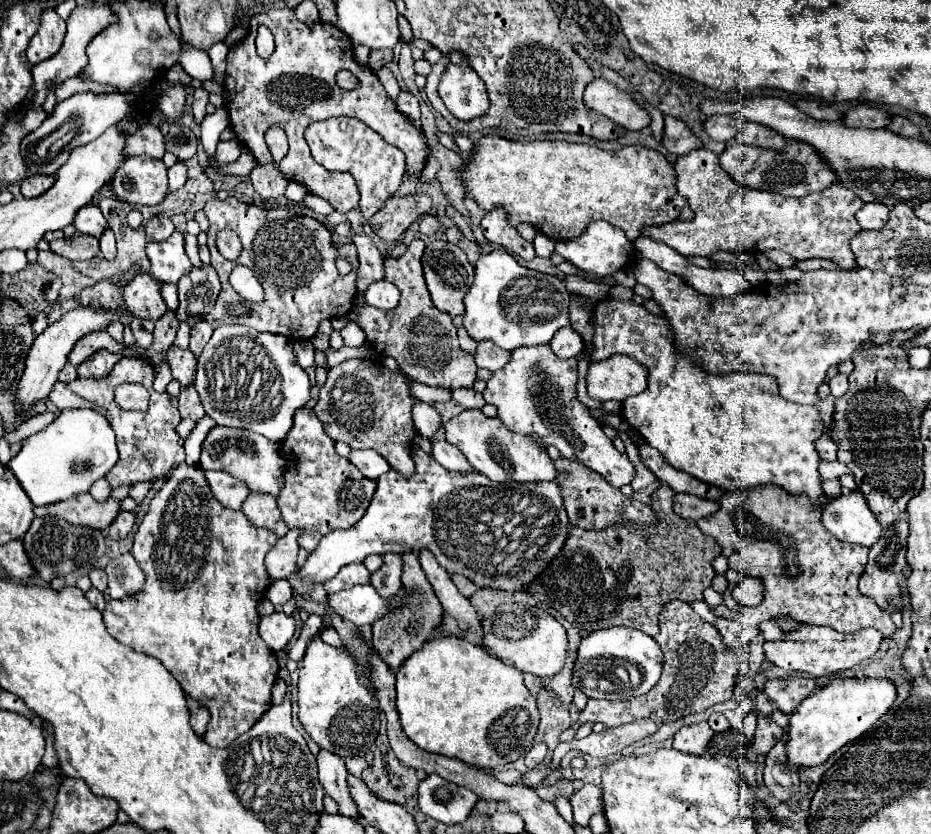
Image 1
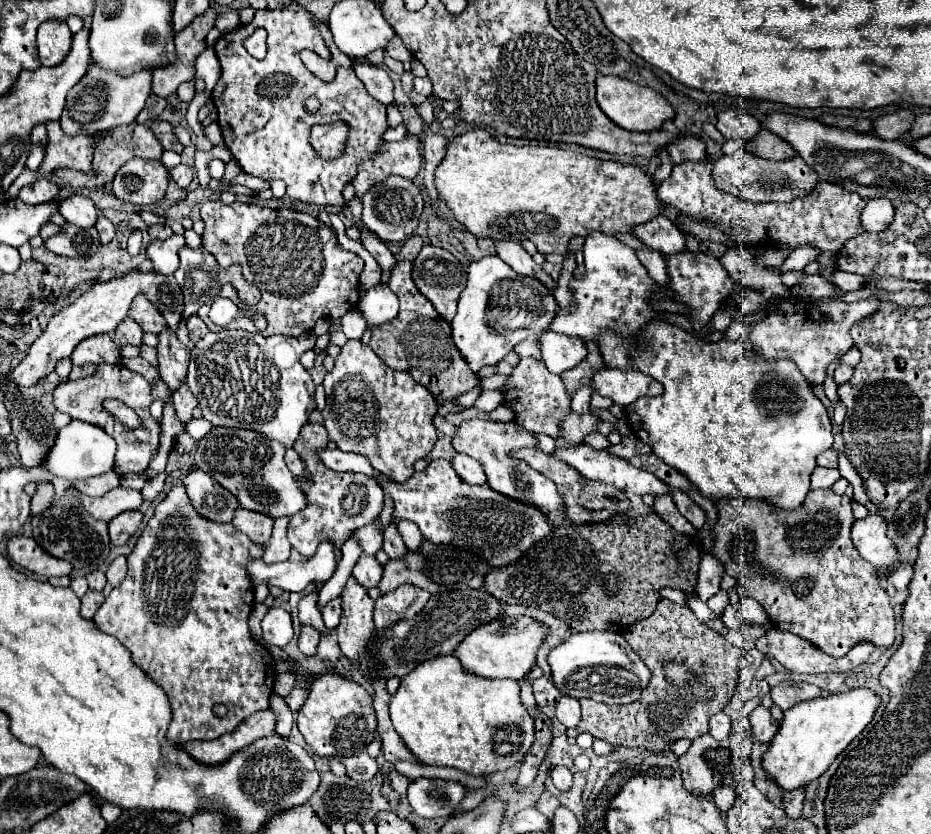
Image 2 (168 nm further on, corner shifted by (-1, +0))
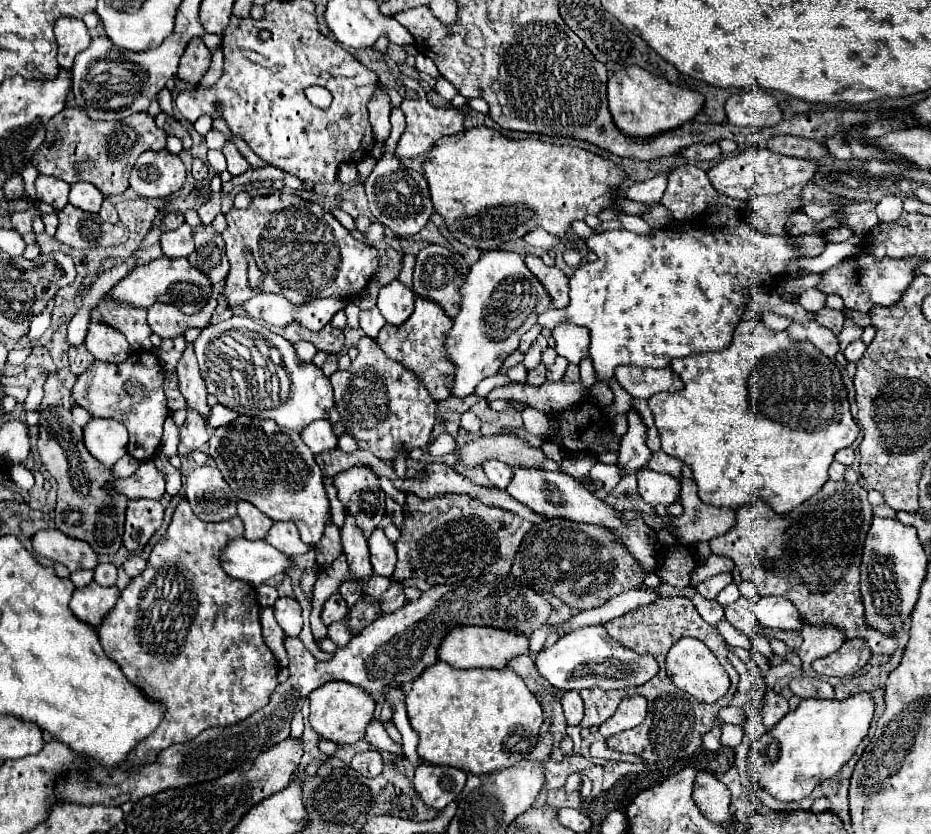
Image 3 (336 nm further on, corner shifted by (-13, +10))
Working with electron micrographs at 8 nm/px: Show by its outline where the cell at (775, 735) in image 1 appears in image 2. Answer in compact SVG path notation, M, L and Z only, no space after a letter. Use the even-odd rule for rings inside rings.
M758 706L752 714L750 714L750 722L752 722L752 730L758 742L762 744L770 744L770 740L776 736L778 730L778 722L770 716L770 710L764 706Z

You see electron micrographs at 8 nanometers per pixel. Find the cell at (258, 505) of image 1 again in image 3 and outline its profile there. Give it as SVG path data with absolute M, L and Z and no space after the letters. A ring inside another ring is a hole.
M238 500L238 516L244 522L244 536L248 540L262 540L270 530L270 526L274 524L270 522L270 518L266 518L266 514L250 506L250 502L242 502L242 500Z

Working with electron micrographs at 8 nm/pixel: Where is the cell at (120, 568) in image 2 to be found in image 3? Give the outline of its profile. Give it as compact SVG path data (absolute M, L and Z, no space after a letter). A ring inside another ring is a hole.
M130 556L130 558L124 562L122 568L126 570L126 574L128 574L130 578L136 578L136 576L142 572L142 568L146 568L146 560L142 560L142 558L138 558L138 556Z

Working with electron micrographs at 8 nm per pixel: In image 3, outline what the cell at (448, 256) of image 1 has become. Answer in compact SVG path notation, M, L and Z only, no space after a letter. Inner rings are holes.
M428 244L416 256L412 290L420 298L430 298L430 302L438 304L450 318L454 318L458 316L458 310L460 310L460 284L466 280L468 268L470 266L464 262L464 258L458 252L438 246L438 244Z

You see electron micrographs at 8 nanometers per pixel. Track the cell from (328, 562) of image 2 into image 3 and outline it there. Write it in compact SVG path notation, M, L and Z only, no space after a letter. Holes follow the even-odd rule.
M236 538L222 550L218 560L230 578L250 582L252 586L260 586L274 574L290 568L290 560L264 540L252 542L246 538Z

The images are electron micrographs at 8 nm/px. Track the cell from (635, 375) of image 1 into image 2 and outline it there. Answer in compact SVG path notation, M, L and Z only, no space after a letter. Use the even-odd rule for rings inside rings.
M602 368L594 374L594 388L600 396L612 398L614 404L624 408L642 396L658 396L664 392L664 386L648 374L612 368Z

